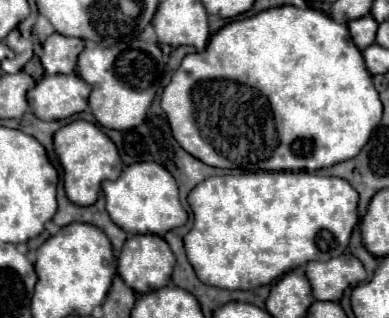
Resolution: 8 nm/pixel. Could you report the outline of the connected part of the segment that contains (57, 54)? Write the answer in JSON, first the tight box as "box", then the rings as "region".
{"box":[40,32,84,74],"region":[[[54,32],[52,36],[46,38],[40,60],[48,74],[70,74],[82,50],[84,50],[84,40],[68,38]]]}

